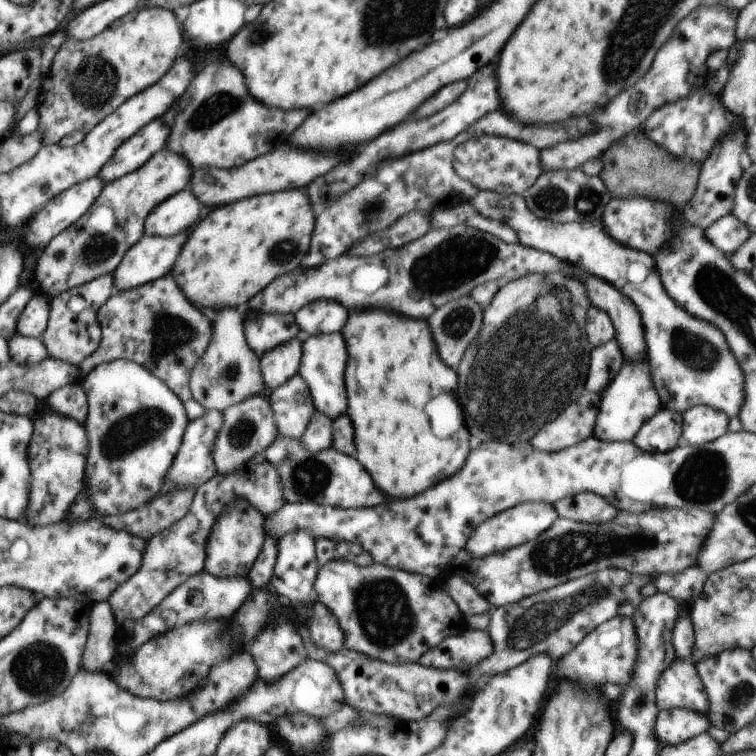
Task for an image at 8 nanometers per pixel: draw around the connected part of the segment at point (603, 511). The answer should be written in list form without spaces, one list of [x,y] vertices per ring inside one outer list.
[[[584,491],[576,496],[564,497],[555,502],[560,517],[579,523],[602,524],[614,521],[619,510],[603,496]]]

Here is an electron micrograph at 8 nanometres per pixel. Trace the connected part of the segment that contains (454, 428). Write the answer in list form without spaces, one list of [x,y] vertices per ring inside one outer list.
[[[352,310],[342,334],[348,346],[346,390],[348,414],[356,430],[355,457],[372,474],[376,486],[388,496],[410,498],[424,492],[430,484],[436,484],[460,470],[470,452],[470,434],[464,428],[466,420],[458,397],[444,393],[456,390],[454,386],[458,384],[458,376],[440,360],[428,324],[424,320],[414,320],[384,310]]]

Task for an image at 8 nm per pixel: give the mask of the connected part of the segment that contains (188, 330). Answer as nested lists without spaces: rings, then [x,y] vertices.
[[[168,273],[148,284],[113,295],[98,309],[97,319],[101,326],[101,341],[97,349],[88,355],[79,368],[78,382],[100,363],[126,359],[148,369],[168,385],[183,402],[190,421],[200,418],[205,408],[194,400],[189,389],[191,370],[206,352],[213,335],[212,318],[196,310],[178,288],[174,277]]]

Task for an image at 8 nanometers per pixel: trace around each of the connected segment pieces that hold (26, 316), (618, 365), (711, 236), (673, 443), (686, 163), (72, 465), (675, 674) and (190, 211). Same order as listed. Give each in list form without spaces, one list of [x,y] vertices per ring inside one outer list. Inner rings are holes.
[[[44,294],[35,295],[28,301],[18,320],[18,333],[25,337],[41,338],[47,327],[50,299]]]
[[[615,338],[610,342],[592,350],[592,362],[590,362],[590,372],[588,372],[588,382],[586,388],[590,392],[601,393],[622,368],[622,351]]]
[[[733,214],[723,216],[703,231],[705,237],[727,255],[731,255],[751,235],[750,229]]]
[[[662,407],[636,433],[633,443],[649,453],[667,453],[674,450],[683,434],[683,413]]]
[[[642,132],[628,134],[612,143],[602,154],[604,168],[599,174],[612,197],[650,197],[672,203],[682,212],[696,192],[701,164],[693,160],[675,157],[663,146],[648,140]]]
[[[56,413],[35,416],[37,442],[32,442],[32,506],[23,513],[30,526],[55,525],[67,518],[68,508],[85,488],[88,435],[76,420]]]
[[[675,657],[656,683],[659,710],[685,708],[707,716],[708,697],[695,663]]]
[[[189,186],[156,205],[146,217],[144,235],[173,237],[192,229],[205,212]]]

